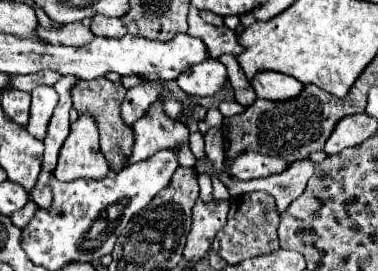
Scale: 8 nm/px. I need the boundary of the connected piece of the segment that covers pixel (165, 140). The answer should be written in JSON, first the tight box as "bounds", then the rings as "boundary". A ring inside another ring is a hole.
{"bounds":[129,100,189,164],"boundary":[[[157,100],[151,104],[147,114],[133,124],[135,130],[135,144],[133,144],[133,158],[129,164],[145,160],[153,156],[161,148],[175,148],[177,144],[187,144],[189,130],[179,120],[173,120],[163,110],[165,100]]]}

